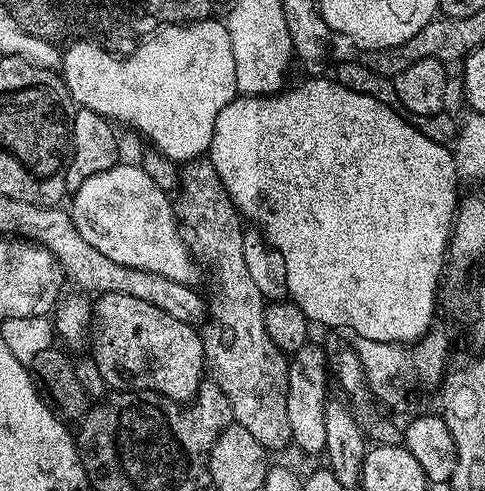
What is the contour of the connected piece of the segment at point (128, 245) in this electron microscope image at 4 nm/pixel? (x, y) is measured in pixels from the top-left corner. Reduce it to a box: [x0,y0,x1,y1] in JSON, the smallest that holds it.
[71,163,198,285]

